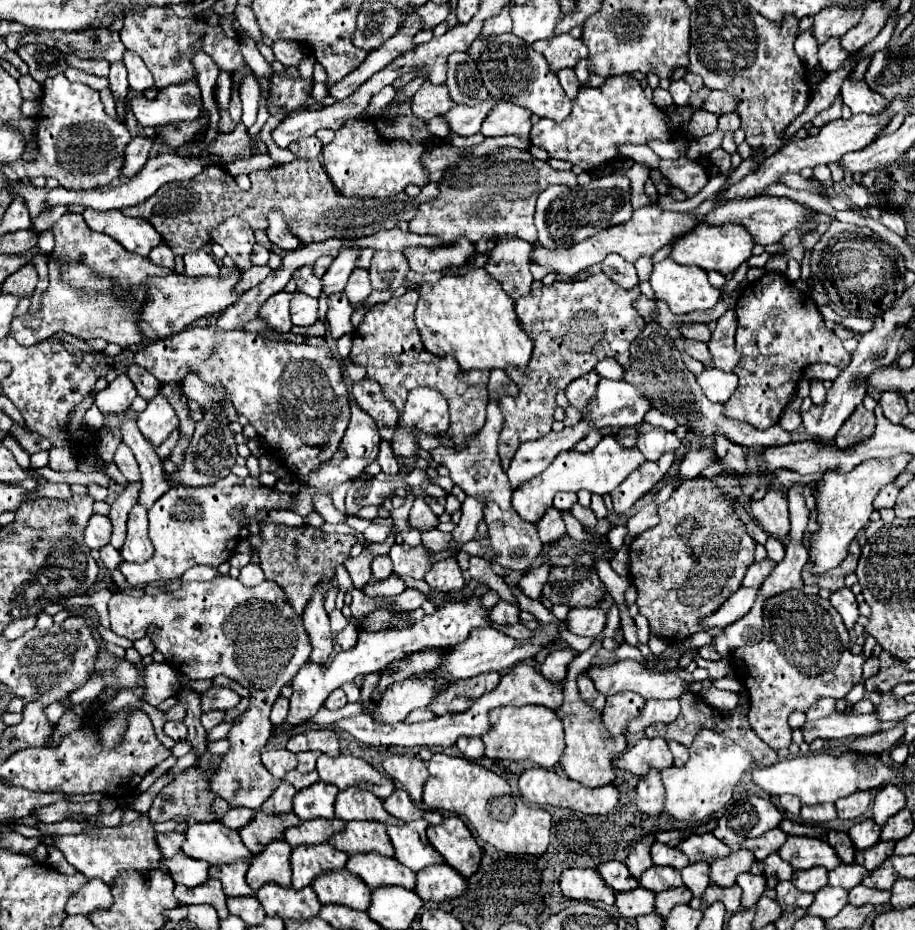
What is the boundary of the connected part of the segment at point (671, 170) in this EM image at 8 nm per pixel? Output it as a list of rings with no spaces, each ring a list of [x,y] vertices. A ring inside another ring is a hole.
[[[687,154],[677,160],[661,160],[659,170],[673,182],[673,186],[681,188],[687,196],[695,196],[709,180],[707,170],[699,162],[691,162]]]

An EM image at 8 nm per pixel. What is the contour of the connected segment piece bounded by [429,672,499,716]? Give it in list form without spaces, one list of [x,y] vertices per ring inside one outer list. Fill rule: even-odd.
[[[497,672],[479,674],[469,680],[457,680],[429,704],[429,710],[433,710],[437,716],[443,716],[449,712],[465,712],[479,696],[495,690],[497,684],[499,684]]]

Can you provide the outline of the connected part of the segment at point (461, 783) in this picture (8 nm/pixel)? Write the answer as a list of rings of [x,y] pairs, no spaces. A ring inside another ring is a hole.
[[[433,754],[427,762],[429,780],[425,782],[423,802],[429,810],[447,810],[465,818],[479,838],[505,854],[541,856],[549,846],[551,814],[539,806],[525,804],[519,796],[513,796],[509,784],[491,770],[469,762],[465,758],[453,758],[447,754]]]

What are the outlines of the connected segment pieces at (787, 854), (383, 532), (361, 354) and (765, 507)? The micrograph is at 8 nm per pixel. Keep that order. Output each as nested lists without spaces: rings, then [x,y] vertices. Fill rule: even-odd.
[[[789,836],[779,850],[779,856],[787,860],[793,870],[809,870],[815,866],[825,866],[827,870],[833,870],[841,864],[839,856],[827,842],[807,836]]]
[[[371,524],[364,532],[364,538],[371,542],[383,542],[390,534],[393,533],[393,528]]]
[[[413,290],[413,292],[405,292],[399,298],[391,298],[383,304],[373,306],[373,310],[367,312],[359,328],[353,332],[351,360],[355,364],[367,366],[367,376],[379,382],[385,396],[399,410],[403,410],[405,398],[413,388],[429,386],[439,390],[447,398],[451,410],[451,424],[445,436],[451,438],[457,446],[469,434],[477,432],[485,424],[485,408],[489,402],[487,396],[489,372],[459,372],[459,364],[455,364],[455,358],[435,356],[425,350],[417,326],[413,322],[417,298],[419,294]]]
[[[769,490],[761,500],[751,504],[751,514],[769,536],[785,538],[789,534],[789,504],[785,490]]]

